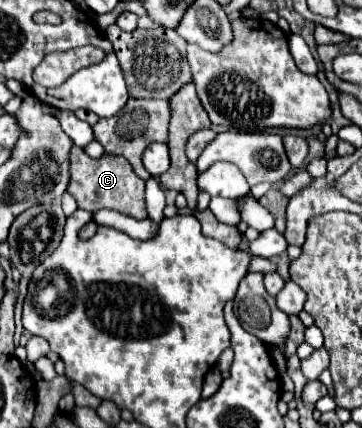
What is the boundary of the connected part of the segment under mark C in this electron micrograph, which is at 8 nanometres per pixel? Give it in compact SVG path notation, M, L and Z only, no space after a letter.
M80 147L70 151L70 181L66 189L78 203L80 209L96 213L100 209L114 209L134 219L146 219L146 201L144 201L144 181L132 171L132 165L120 155L104 153L98 159L88 157Z

